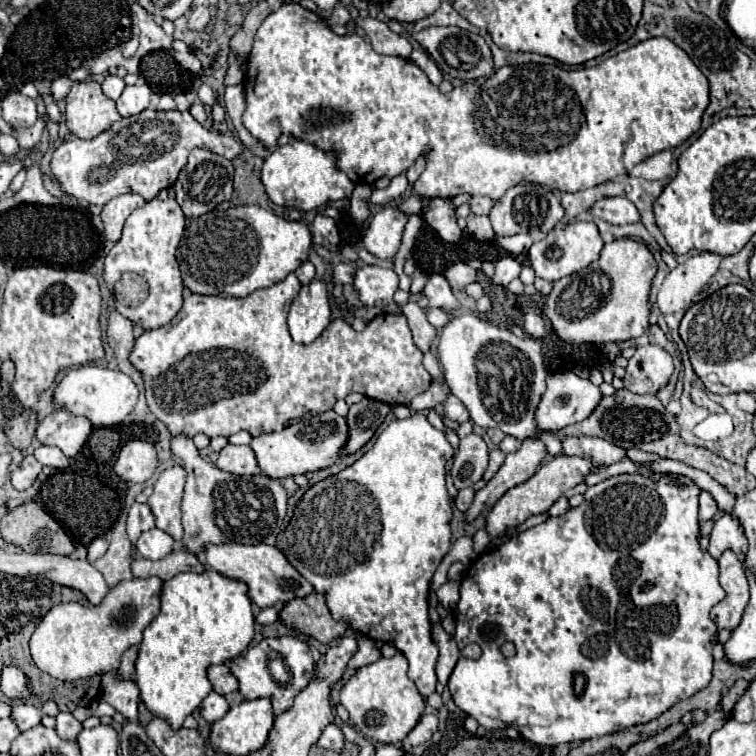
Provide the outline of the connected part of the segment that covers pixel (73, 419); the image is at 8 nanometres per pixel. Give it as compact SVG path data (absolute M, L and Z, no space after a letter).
M66 409L50 413L36 431L36 437L44 445L60 447L68 457L74 457L82 451L84 443L92 433L92 425L86 417L74 415Z

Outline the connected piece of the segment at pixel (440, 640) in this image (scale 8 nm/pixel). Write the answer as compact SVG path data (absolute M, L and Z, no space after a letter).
M440 623L432 625L432 637L440 649L440 657L436 661L436 677L442 685L446 685L446 681L448 681L448 677L460 657L460 651L456 647L456 641L442 629Z

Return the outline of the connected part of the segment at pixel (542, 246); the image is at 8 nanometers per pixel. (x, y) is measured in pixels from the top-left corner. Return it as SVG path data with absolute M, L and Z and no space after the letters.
M576 221L576 223L568 223L568 225L552 229L542 241L536 241L530 247L528 259L530 259L530 265L534 267L538 277L542 277L546 281L558 281L566 275L572 275L572 273L588 267L592 261L596 261L600 257L602 245L604 245L604 241L598 233L596 223Z

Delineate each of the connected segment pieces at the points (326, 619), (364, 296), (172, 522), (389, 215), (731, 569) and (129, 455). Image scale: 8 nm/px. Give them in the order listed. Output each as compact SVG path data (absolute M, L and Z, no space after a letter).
M310 593L304 599L292 599L280 611L280 621L296 631L318 639L320 643L332 643L340 639L348 629L346 623L334 621L326 607L326 599L318 593Z
M378 265L356 267L352 287L358 299L368 307L378 307L380 311L398 309L392 299L398 289L398 275L392 269L384 269Z
M180 465L168 467L160 473L154 493L148 497L148 505L156 515L156 525L166 529L176 541L182 541L182 521L180 521L180 503L186 483L186 471Z
M384 207L382 211L378 211L372 217L362 239L366 251L378 259L394 259L406 221L408 217L396 207Z
M724 551L718 565L720 585L726 591L726 597L712 607L710 617L720 629L734 629L740 623L742 611L748 603L748 581L742 563L732 551Z
M130 441L120 449L118 459L114 463L114 473L122 481L144 483L154 475L156 465L158 465L158 459L152 443Z

